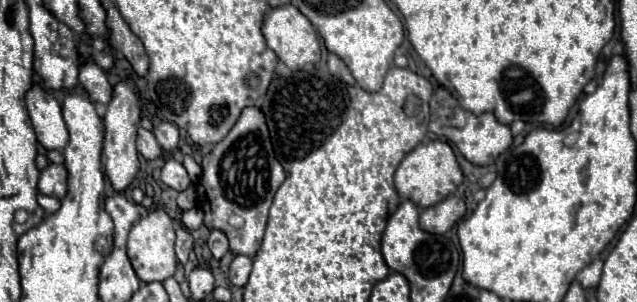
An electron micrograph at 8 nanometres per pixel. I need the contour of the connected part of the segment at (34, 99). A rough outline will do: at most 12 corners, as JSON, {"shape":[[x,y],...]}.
{"shape":[[38,84],[26,108],[44,150],[62,150],[68,128],[56,98]]}

